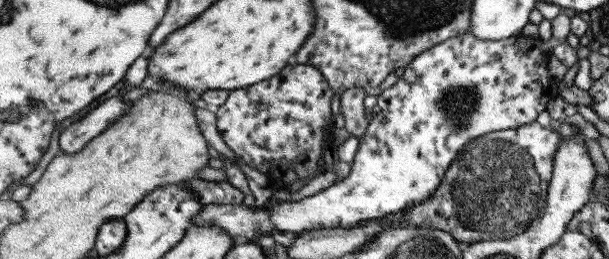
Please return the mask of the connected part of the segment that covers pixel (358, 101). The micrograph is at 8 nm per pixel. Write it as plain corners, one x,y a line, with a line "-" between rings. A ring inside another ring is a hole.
355,86
346,90
340,98
340,112
345,120
345,128
351,136
361,137
369,125
364,111
364,100
368,92
364,88

